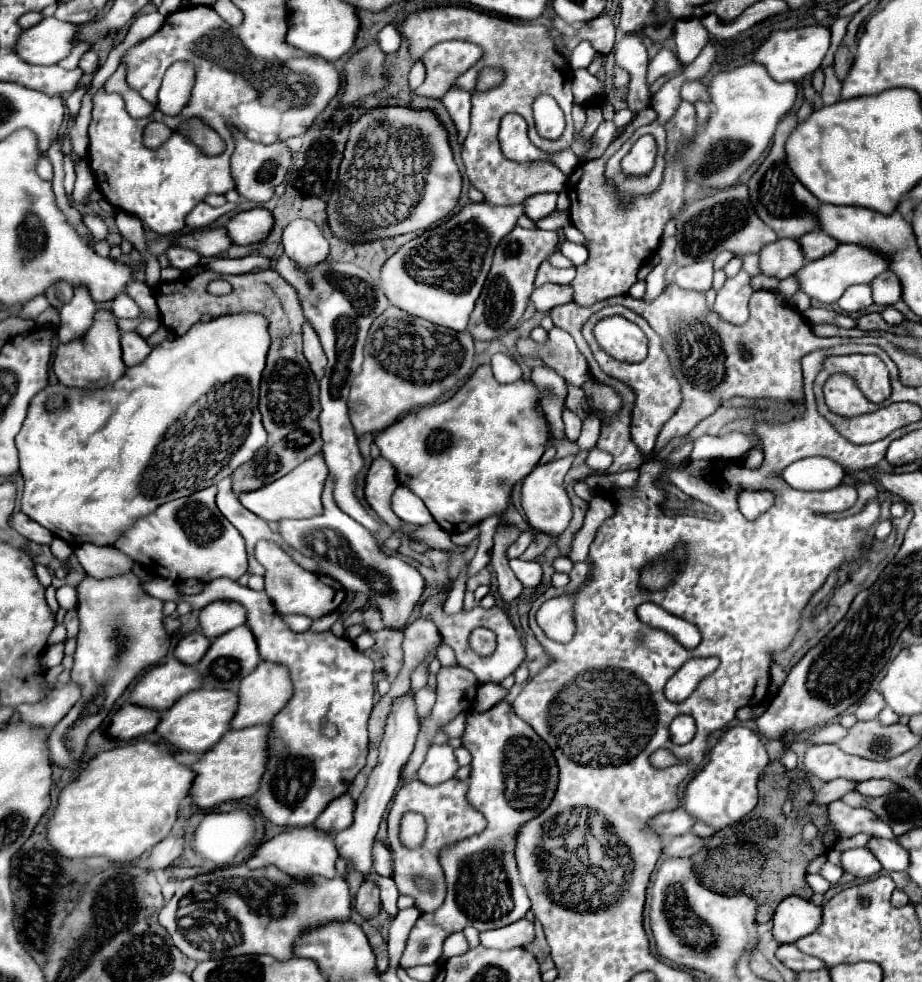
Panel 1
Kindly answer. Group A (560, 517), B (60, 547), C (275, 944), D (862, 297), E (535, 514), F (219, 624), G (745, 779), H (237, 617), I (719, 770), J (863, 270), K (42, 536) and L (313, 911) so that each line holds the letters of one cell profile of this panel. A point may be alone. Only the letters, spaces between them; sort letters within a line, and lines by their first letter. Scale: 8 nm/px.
A E
B
C L
D
F H
G I
J
K

